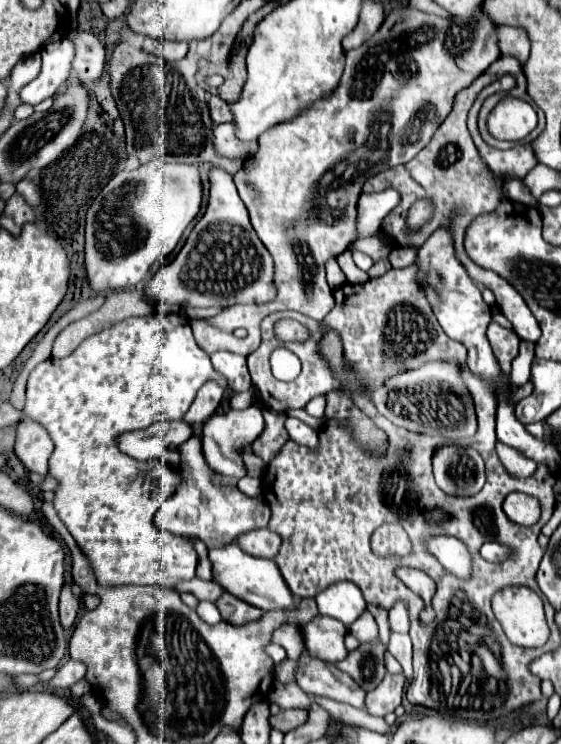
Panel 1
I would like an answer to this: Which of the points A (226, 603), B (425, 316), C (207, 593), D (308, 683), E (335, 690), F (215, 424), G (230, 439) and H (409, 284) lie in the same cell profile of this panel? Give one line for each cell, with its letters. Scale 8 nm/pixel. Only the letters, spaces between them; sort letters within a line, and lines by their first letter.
A
B H
C
D E
F G

